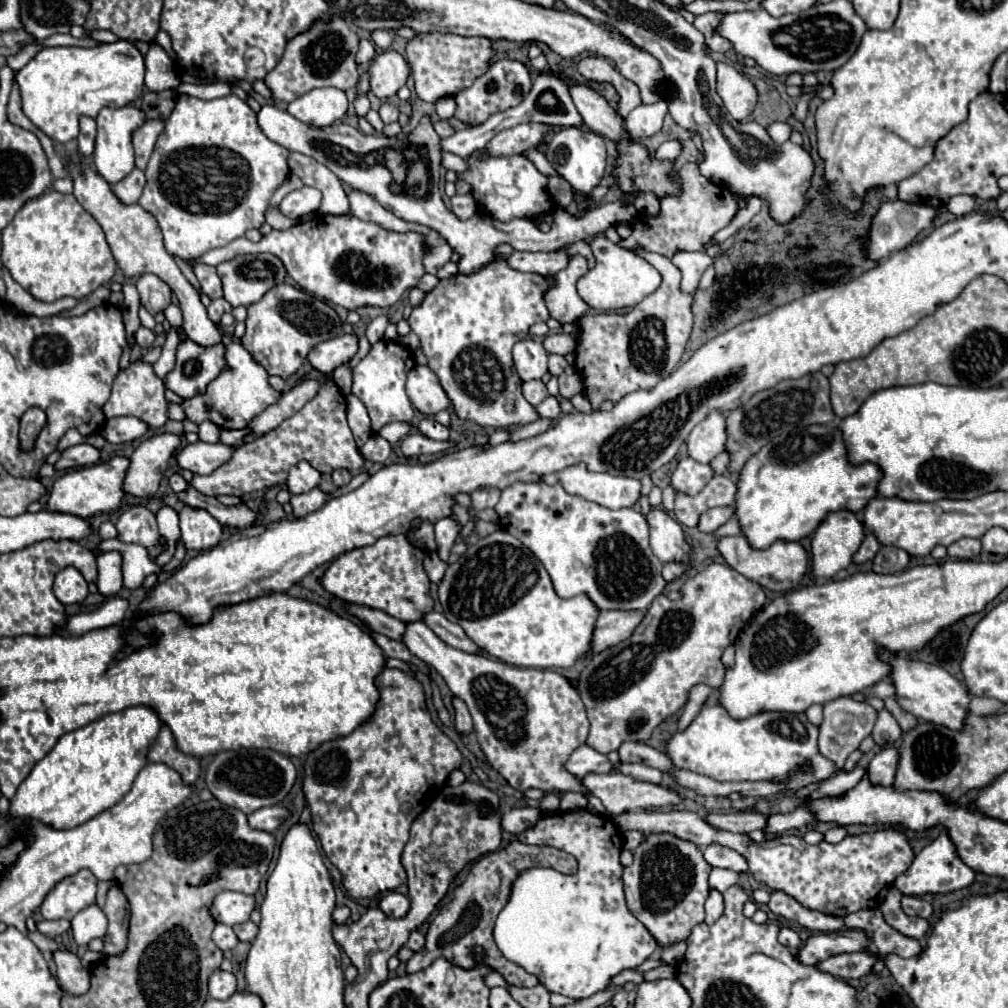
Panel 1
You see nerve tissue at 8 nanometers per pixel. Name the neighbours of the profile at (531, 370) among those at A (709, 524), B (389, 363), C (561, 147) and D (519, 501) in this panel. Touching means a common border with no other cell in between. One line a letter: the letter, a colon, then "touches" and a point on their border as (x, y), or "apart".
A: apart
B: apart
C: apart
D: apart

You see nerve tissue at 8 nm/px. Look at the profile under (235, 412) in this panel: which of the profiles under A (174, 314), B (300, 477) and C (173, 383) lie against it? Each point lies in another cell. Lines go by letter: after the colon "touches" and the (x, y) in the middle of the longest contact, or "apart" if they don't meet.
A: apart
B: apart
C: touches (215, 377)

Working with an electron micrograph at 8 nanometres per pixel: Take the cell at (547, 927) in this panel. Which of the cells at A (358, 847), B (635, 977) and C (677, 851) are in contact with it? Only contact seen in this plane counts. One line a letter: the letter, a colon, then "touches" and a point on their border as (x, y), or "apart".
A: apart
B: touches (620, 972)
C: touches (633, 914)

